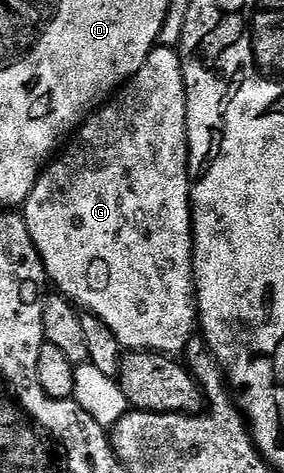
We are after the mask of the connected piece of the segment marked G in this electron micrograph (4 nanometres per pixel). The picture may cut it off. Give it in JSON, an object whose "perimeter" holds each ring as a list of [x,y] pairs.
{"perimeter":[[[174,47],[152,48],[141,70],[137,70],[137,74],[130,76],[126,84],[122,85],[106,103],[96,107],[79,125],[70,140],[66,147],[39,173],[31,193],[21,205],[23,227],[31,237],[31,247],[35,248],[39,255],[39,260],[47,272],[48,281],[52,285],[55,283],[54,291],[71,301],[76,309],[96,316],[103,322],[117,338],[120,349],[133,352],[182,353],[197,332],[197,305],[195,273],[191,266],[193,241],[191,239],[191,185],[187,179],[187,95],[178,51]]]}

